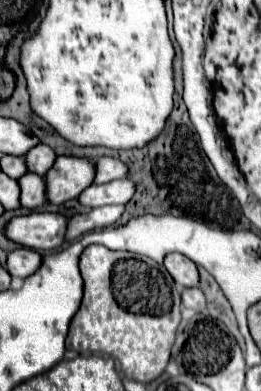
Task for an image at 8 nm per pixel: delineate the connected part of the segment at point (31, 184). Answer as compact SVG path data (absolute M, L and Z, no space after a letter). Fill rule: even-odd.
M23 174L19 182L19 188L21 188L21 196L19 196L19 202L23 208L37 208L45 202L45 182L41 176L37 174Z

